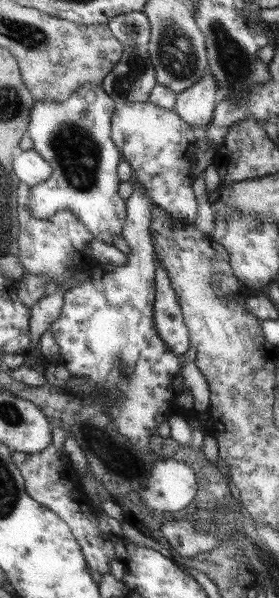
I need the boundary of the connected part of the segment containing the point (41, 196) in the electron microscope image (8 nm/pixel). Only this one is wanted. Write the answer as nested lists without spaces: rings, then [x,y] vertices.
[[[92,82],[84,84],[73,92],[64,102],[37,101],[31,108],[28,131],[34,142],[34,150],[39,152],[52,167],[51,177],[42,184],[32,186],[31,211],[39,217],[50,218],[55,212],[69,210],[91,232],[94,240],[113,244],[114,238],[123,234],[127,222],[127,200],[118,196],[118,166],[123,153],[111,139],[112,118],[115,115],[115,100],[103,89]]]

